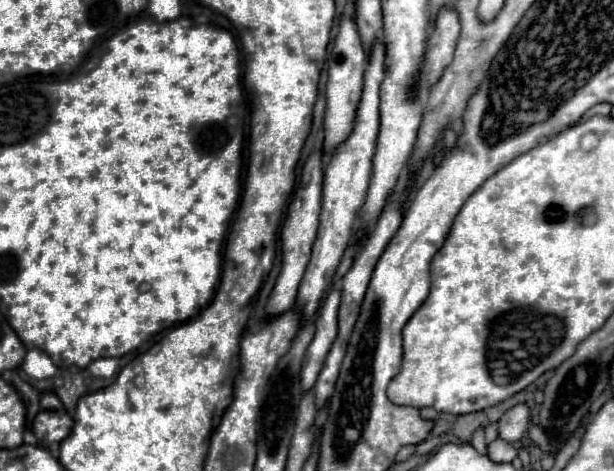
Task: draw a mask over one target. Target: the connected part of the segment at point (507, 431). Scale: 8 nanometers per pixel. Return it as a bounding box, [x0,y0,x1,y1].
[498,405,528,443]

